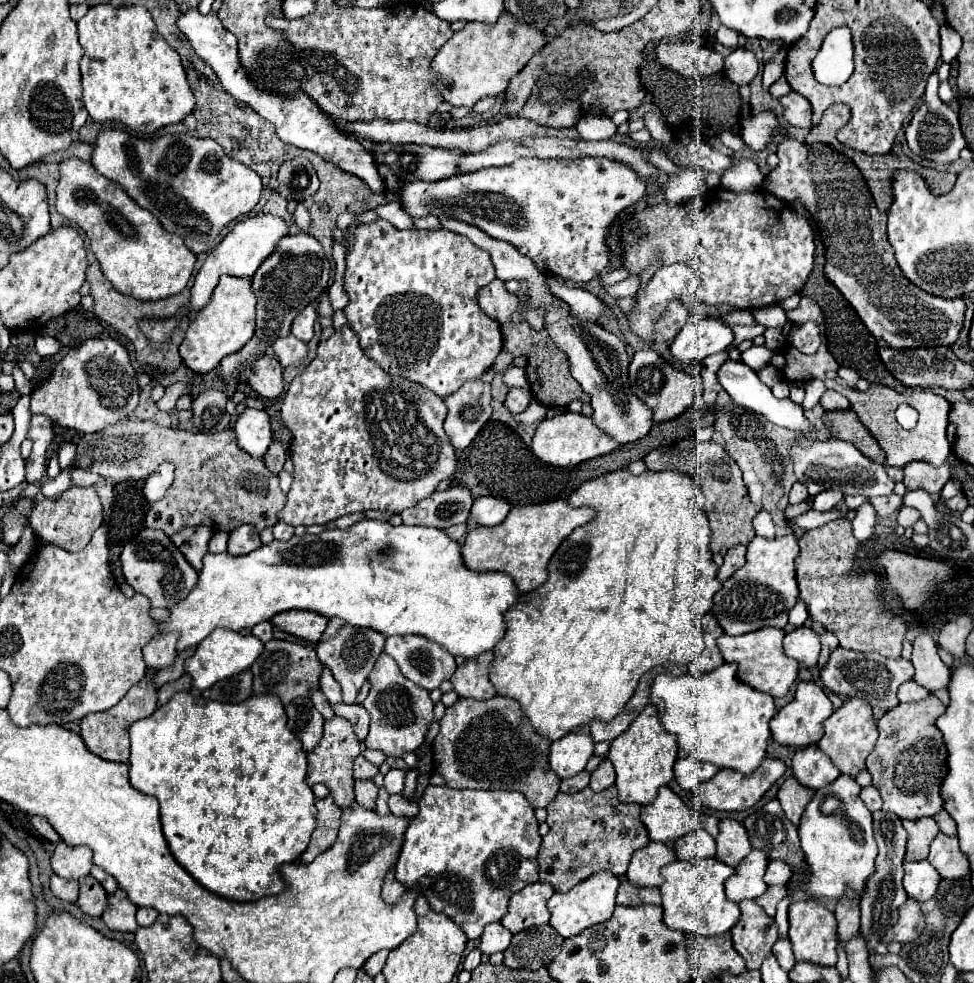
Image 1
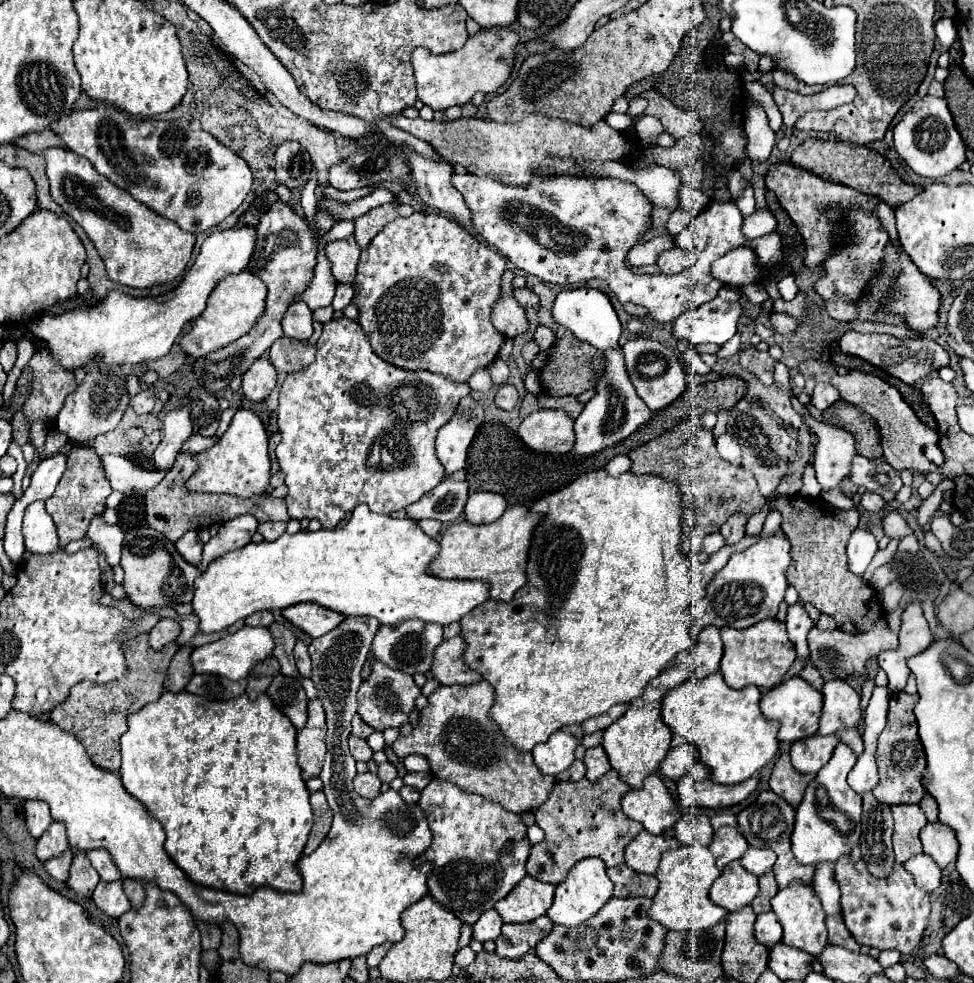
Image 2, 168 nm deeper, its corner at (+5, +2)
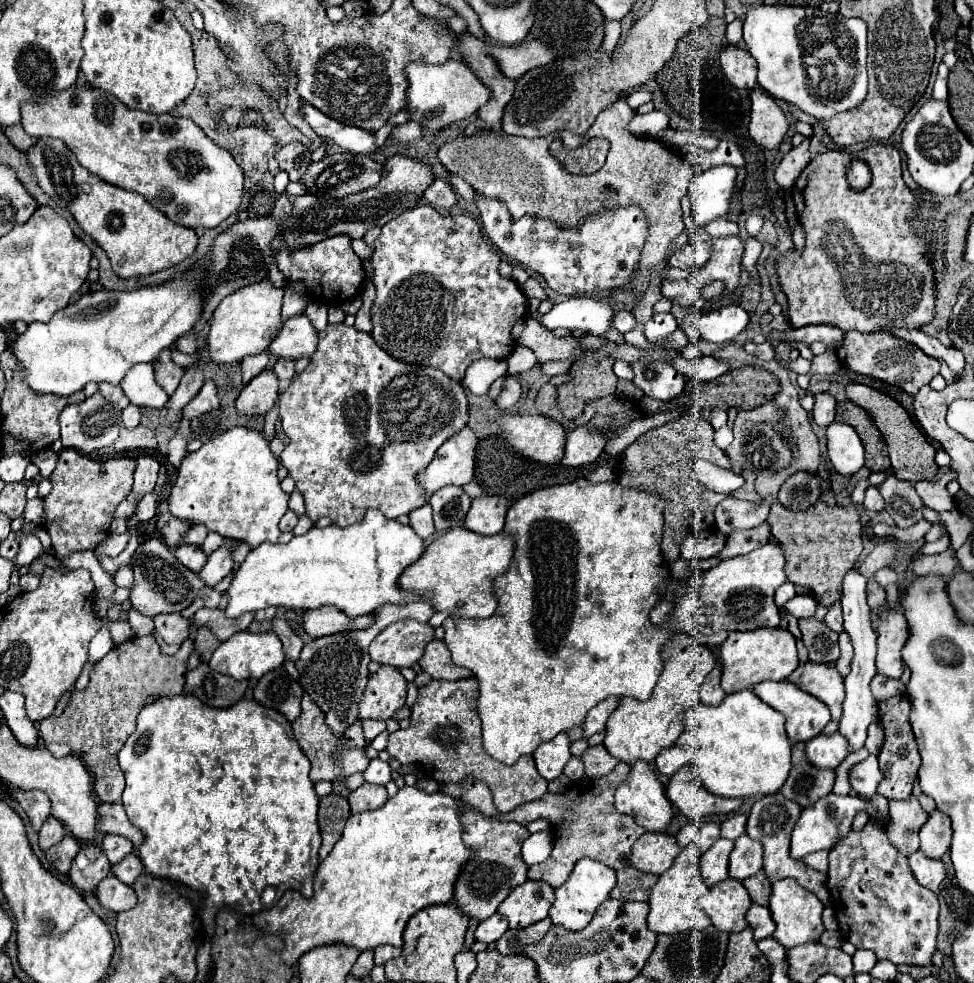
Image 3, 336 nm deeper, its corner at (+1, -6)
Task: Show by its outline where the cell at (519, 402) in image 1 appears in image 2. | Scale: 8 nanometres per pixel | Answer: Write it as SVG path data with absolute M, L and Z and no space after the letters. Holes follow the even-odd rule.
M501 384L497 394L495 394L495 404L501 408L501 410L513 410L515 404L519 400L519 394L517 394L517 388L511 386L511 384Z

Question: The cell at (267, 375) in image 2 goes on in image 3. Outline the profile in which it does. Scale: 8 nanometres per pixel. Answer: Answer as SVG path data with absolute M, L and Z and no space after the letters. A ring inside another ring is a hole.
M263 370L259 376L255 376L239 394L235 408L241 414L255 416L265 414L275 406L277 400L277 376L273 370Z

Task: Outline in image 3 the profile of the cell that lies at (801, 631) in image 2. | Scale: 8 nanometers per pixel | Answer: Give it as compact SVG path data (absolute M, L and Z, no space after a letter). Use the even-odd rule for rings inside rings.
M795 596L783 608L795 618L811 618L817 610L817 604L815 604L813 596Z

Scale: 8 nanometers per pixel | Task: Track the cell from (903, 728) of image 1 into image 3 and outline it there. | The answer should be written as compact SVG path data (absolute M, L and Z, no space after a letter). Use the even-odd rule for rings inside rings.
M905 694L889 698L885 702L879 702L879 720L885 728L885 740L883 740L883 748L879 752L879 766L885 772L885 780L879 784L877 792L881 796L885 796L887 800L909 798L913 784L917 780L917 770L921 766L921 756L917 752L915 736L913 736L913 730L909 724L909 712L911 712L911 704Z

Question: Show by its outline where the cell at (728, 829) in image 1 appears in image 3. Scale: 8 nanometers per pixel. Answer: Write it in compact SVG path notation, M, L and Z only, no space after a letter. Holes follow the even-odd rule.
M719 838L701 858L703 878L709 886L715 886L729 878L729 852L733 850L733 840Z

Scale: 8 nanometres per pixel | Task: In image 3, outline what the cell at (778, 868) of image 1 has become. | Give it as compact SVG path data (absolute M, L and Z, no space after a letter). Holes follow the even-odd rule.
M747 834L735 840L735 848L729 856L729 876L735 880L747 880L763 868L763 848Z

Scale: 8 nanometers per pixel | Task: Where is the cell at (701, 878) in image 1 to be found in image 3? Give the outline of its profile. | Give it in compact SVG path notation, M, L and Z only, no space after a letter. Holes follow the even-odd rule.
M697 844L685 846L685 850L675 858L673 866L665 874L661 874L657 884L651 888L651 910L647 916L647 924L655 934L681 934L689 930L705 930L707 926L711 926L709 916L705 916L703 908L699 906L701 896L709 892L709 886L701 876L701 856L703 852Z

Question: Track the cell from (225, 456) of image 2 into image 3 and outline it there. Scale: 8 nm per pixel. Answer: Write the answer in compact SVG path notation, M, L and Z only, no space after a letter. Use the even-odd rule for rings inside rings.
M245 426L229 428L197 452L185 456L169 496L169 510L181 520L205 524L209 530L245 542L251 548L263 542L277 542L281 534L277 524L287 512L289 500L289 494L279 486L277 466L279 462L261 432Z

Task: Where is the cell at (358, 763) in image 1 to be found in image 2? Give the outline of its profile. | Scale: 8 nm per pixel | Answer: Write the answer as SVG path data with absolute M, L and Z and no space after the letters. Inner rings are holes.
M349 736L349 750L353 754L355 760L361 760L361 762L367 762L371 760L373 756L373 750L369 748L369 744L365 742L365 738L359 738L359 736Z

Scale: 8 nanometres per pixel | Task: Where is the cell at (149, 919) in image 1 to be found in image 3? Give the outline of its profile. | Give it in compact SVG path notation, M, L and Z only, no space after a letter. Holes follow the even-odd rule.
M129 854L119 866L113 866L113 874L115 874L121 882L133 886L135 880L143 874L143 864L141 864L141 860L139 860L135 854Z

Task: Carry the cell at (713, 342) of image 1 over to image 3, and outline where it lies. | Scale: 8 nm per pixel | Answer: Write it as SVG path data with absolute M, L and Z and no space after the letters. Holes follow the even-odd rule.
M739 304L715 308L697 320L697 328L703 340L715 346L725 346L733 342L739 336L739 332L745 330L747 324L749 324L749 314Z

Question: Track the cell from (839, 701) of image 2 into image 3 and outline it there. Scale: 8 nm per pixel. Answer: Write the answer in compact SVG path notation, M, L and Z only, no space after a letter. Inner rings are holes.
M807 662L805 666L799 666L791 676L791 682L795 682L805 692L819 698L827 708L831 710L831 720L841 720L841 704L845 700L845 686L843 678L833 666L827 664L815 664Z

